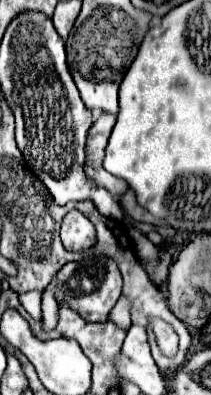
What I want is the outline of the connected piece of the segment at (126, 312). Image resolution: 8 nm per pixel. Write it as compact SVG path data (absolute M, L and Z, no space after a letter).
M120 296L116 306L112 308L112 318L110 320L124 330L130 328L130 324L132 324L132 320L130 320L130 300L126 296Z

